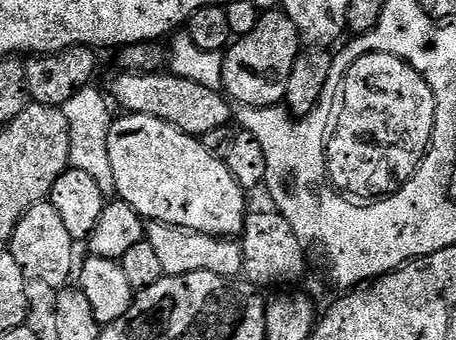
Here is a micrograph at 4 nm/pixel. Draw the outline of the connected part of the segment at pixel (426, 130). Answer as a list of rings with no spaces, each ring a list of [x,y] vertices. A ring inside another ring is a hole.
[[[374,51],[353,61],[349,73],[343,78],[341,101],[349,101],[353,109],[355,103],[363,103],[367,107],[371,105],[371,109],[375,109],[371,111],[377,115],[373,117],[375,129],[369,131],[361,129],[357,139],[369,139],[373,143],[379,143],[381,149],[391,149],[393,143],[389,139],[393,139],[393,133],[415,133],[409,145],[393,145],[393,149],[403,149],[403,151],[391,151],[387,155],[387,163],[382,163],[381,171],[373,181],[373,187],[377,189],[377,192],[373,191],[373,201],[395,194],[407,180],[415,176],[415,170],[423,164],[423,159],[431,148],[431,138],[435,128],[433,89],[429,89],[425,77],[421,77],[421,73],[417,73],[417,69],[413,69],[405,60],[390,55],[388,51]],[[401,165],[407,167],[405,169],[407,173],[399,173]]]

